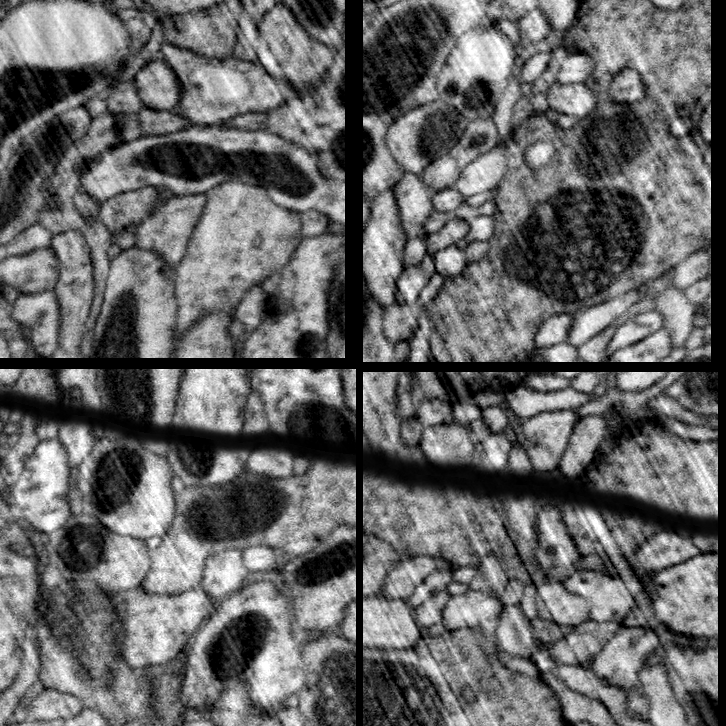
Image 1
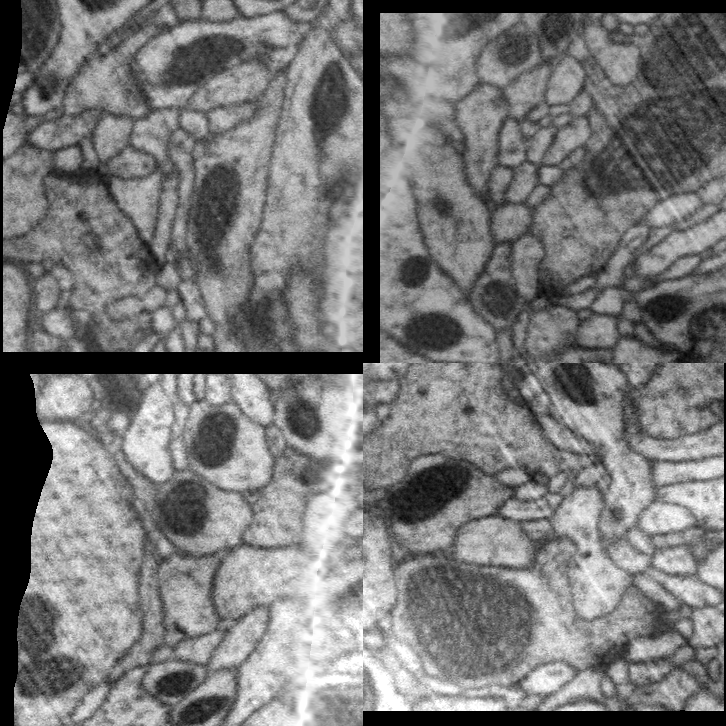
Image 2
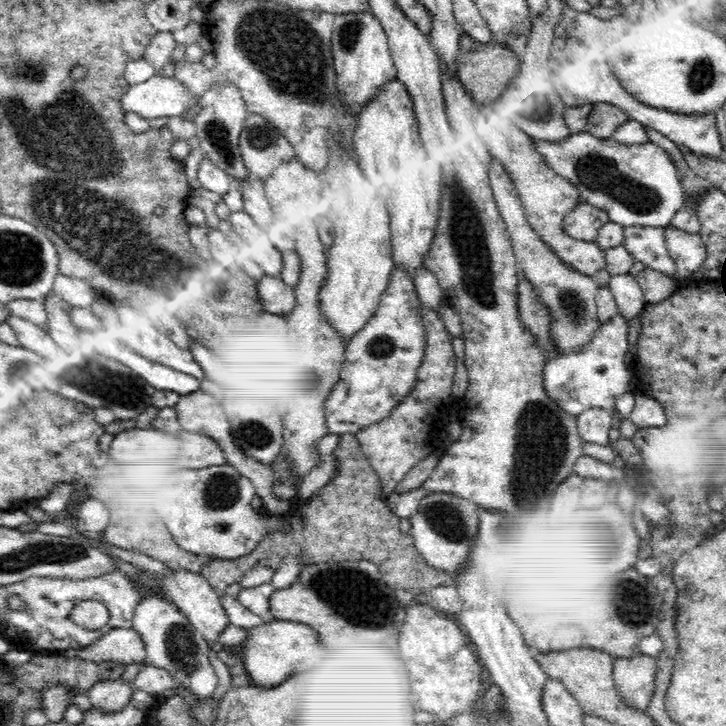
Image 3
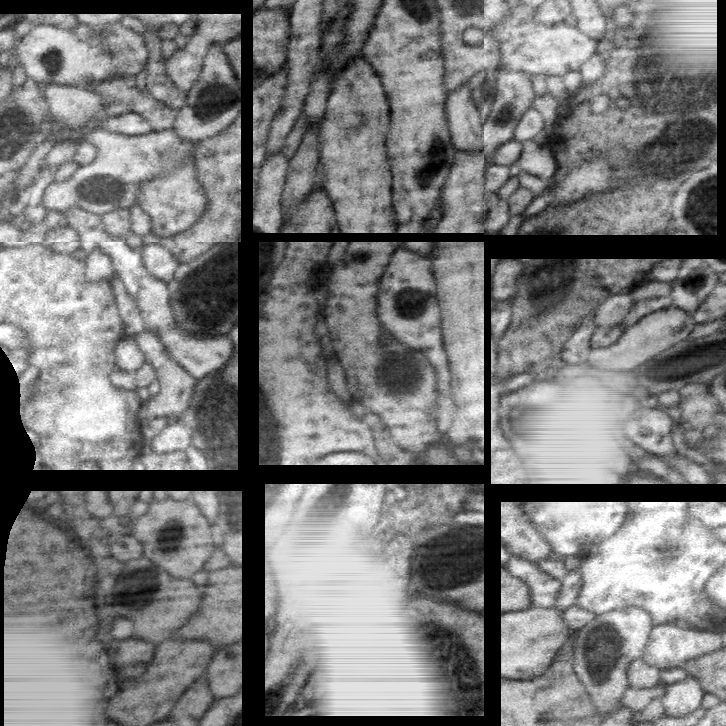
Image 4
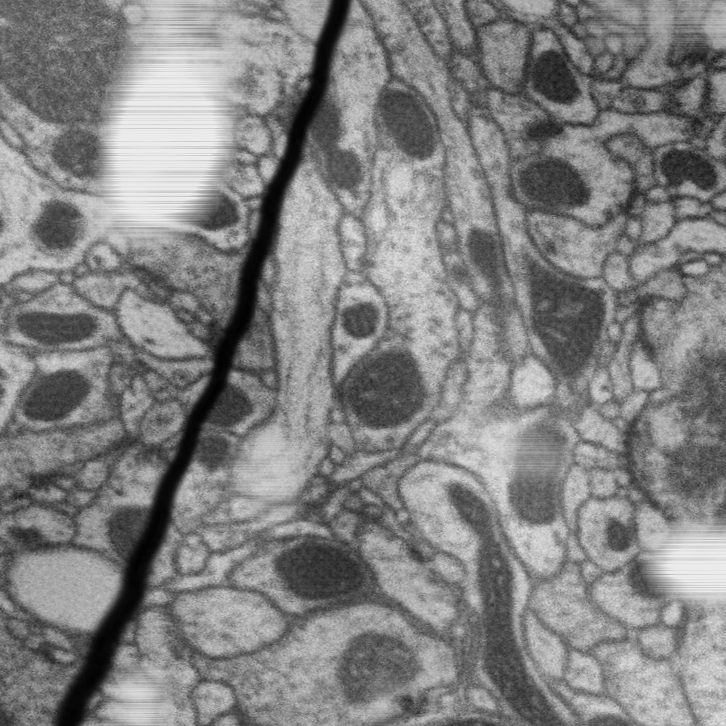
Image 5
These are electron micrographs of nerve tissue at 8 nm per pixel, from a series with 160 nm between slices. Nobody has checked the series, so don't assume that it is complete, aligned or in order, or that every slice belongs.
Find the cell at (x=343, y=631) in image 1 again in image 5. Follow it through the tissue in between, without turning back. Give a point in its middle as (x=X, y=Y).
(x=221, y=623)

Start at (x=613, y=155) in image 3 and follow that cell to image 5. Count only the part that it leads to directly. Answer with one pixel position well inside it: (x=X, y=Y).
(x=687, y=172)

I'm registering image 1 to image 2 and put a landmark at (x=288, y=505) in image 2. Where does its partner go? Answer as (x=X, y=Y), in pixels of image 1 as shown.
(x=179, y=560)

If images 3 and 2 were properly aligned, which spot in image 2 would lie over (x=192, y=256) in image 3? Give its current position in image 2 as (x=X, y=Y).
(x=587, y=161)

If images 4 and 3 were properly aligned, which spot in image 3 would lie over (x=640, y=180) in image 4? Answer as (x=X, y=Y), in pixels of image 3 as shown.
(x=96, y=231)

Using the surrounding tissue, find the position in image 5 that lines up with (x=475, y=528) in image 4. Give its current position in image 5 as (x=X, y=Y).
(x=316, y=536)

